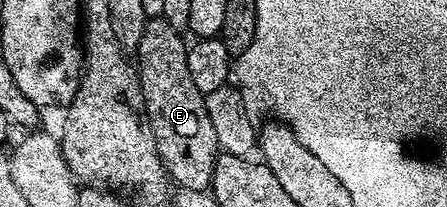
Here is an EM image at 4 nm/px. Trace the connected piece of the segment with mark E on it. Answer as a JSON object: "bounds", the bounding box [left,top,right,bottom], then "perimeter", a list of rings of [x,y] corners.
{"bounds":[136,16,219,190],"perimeter":[[[161,16],[149,19],[144,28],[144,36],[140,36],[140,44],[136,51],[136,69],[138,82],[142,85],[142,101],[144,103],[144,118],[148,123],[148,134],[158,158],[166,166],[169,181],[176,183],[181,189],[210,190],[212,172],[219,156],[216,132],[212,129],[212,120],[208,120],[206,95],[196,88],[192,76],[188,72],[188,42],[183,35],[172,28]]]}

